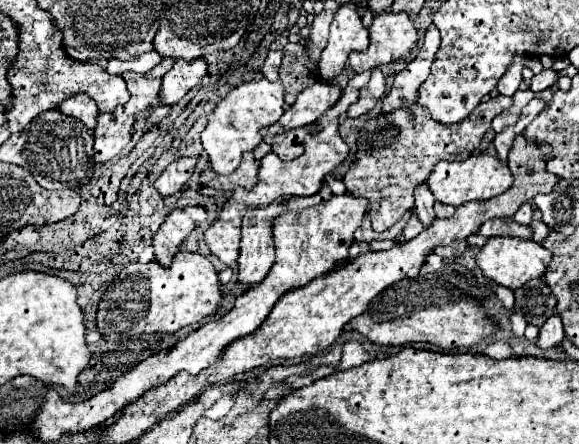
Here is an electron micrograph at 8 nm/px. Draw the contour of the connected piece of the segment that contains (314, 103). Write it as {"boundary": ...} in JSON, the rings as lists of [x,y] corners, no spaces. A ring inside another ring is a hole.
{"boundary":[[[316,81],[314,85],[306,87],[298,95],[294,105],[290,105],[284,111],[284,115],[272,127],[268,127],[268,131],[278,133],[282,129],[296,129],[296,127],[314,123],[320,115],[324,115],[338,101],[340,93],[342,93],[340,87],[326,81]]]}

